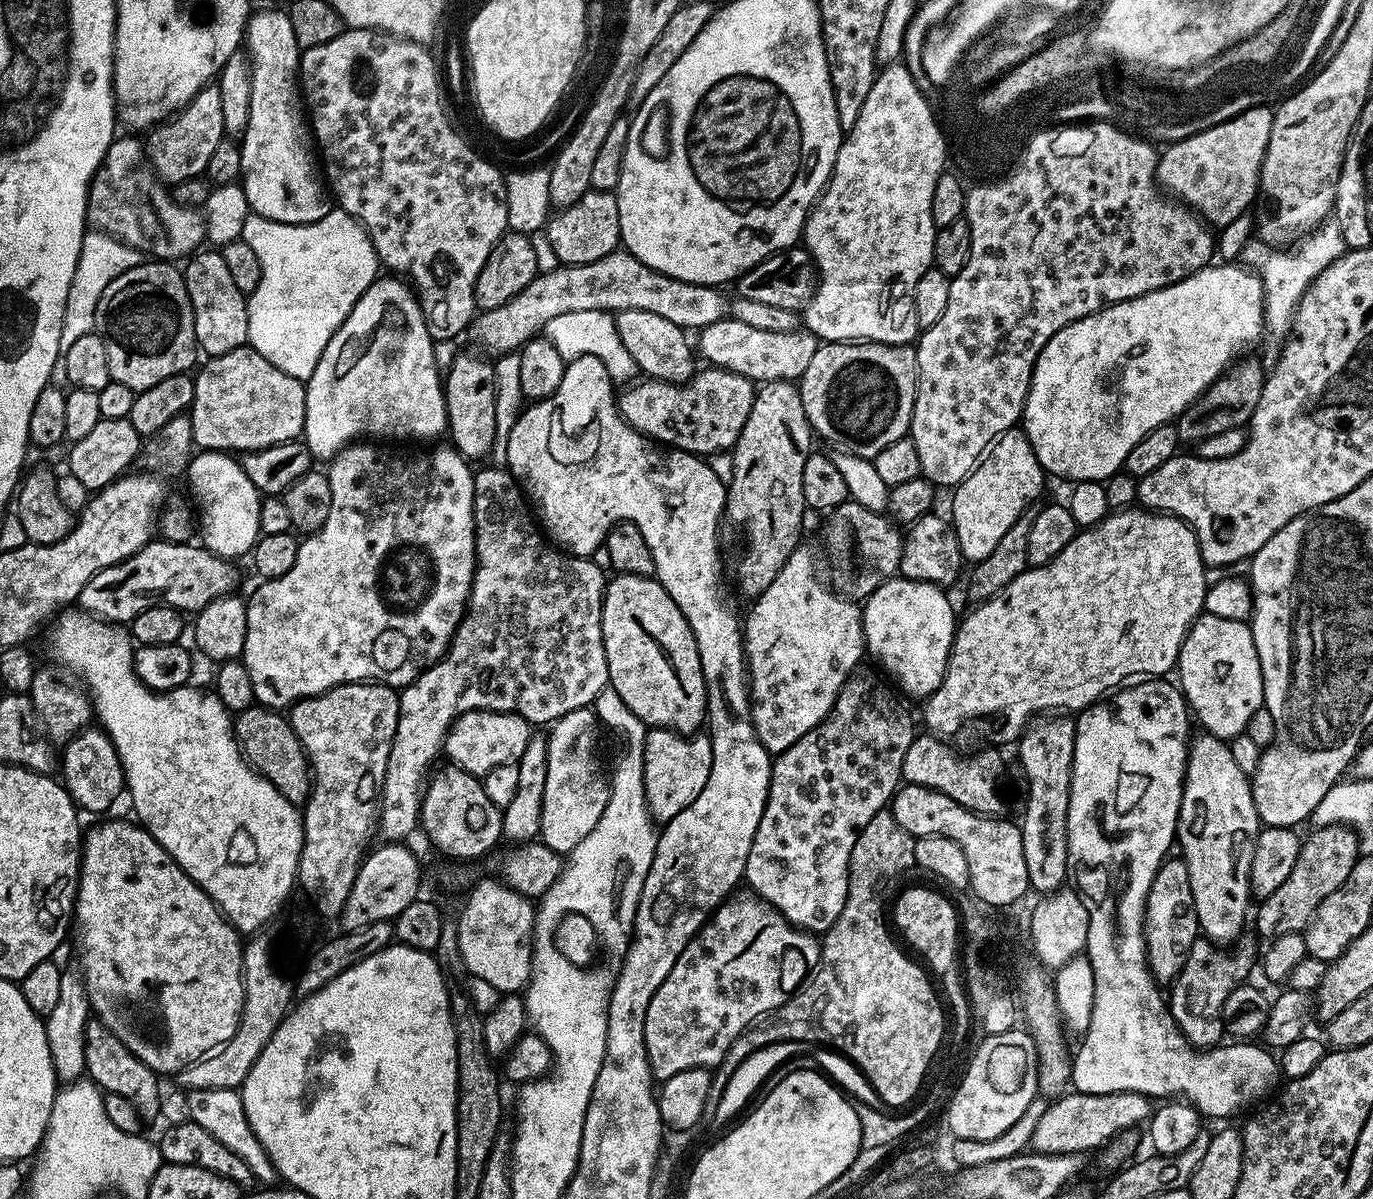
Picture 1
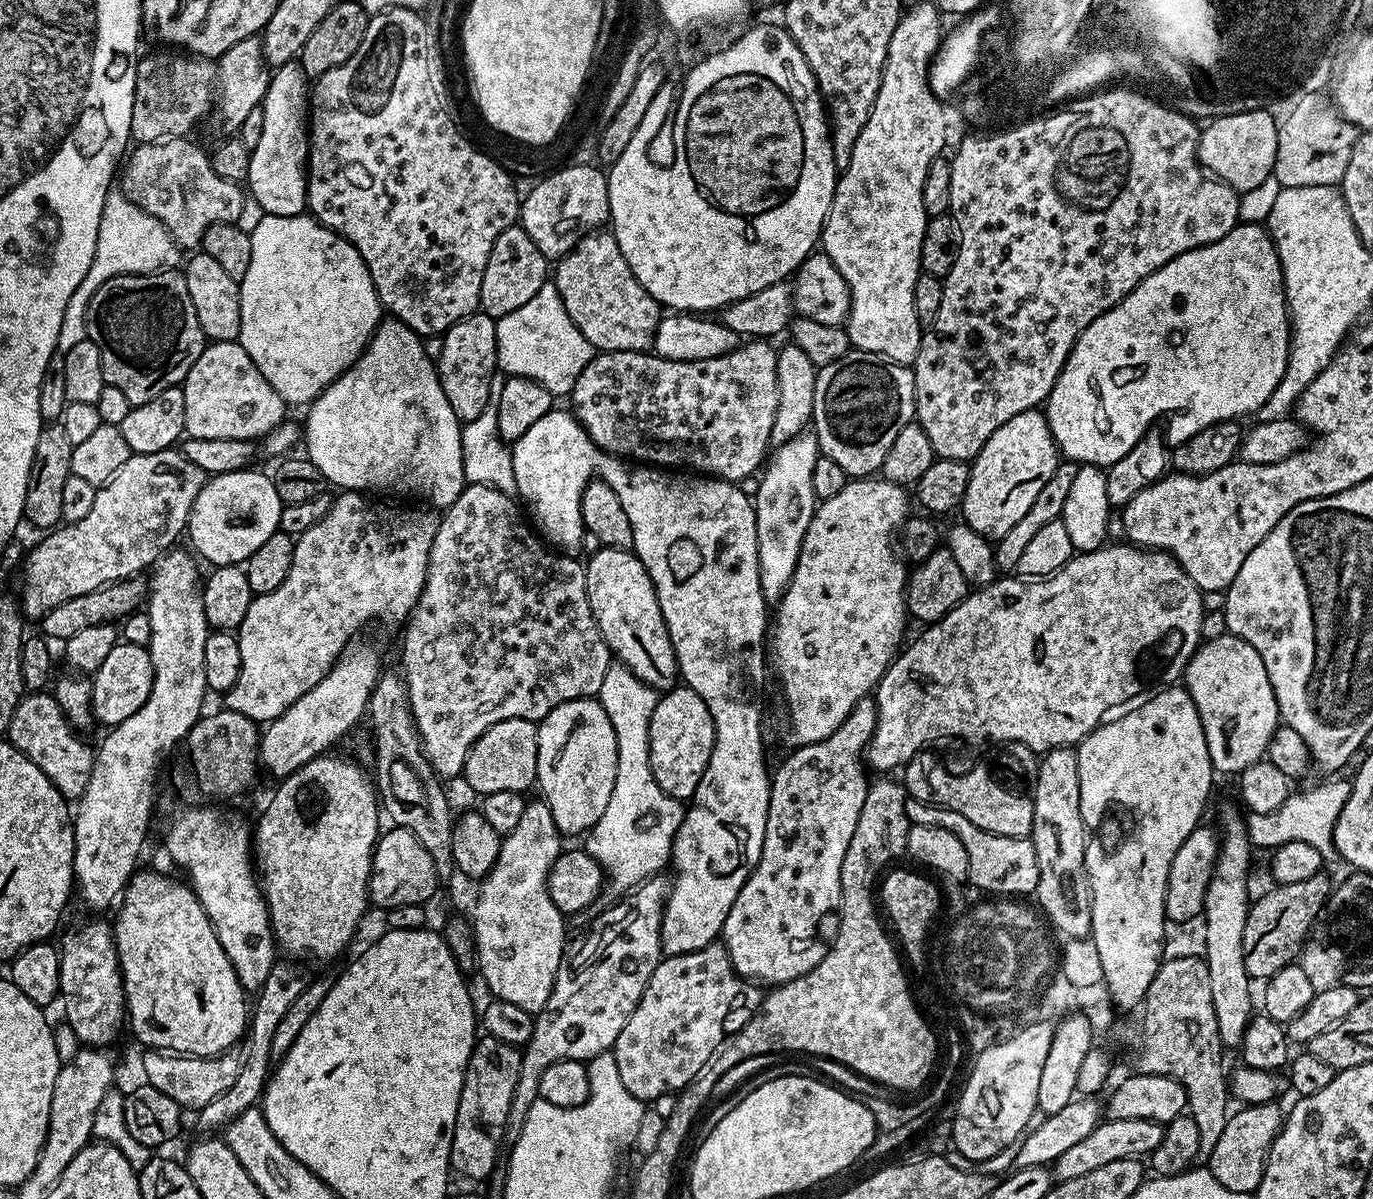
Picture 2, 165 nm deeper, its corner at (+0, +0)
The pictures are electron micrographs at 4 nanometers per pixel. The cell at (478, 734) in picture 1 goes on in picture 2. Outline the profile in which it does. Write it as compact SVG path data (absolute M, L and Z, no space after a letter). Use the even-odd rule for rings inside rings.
M510 718L490 726L490 730L486 730L486 734L482 734L482 738L478 738L478 742L474 742L474 746L464 763L462 780L465 780L474 791L480 792L481 797L498 794L498 790L527 793L528 787L533 787L536 784L536 759L538 758L536 729L537 725L533 721L522 718Z

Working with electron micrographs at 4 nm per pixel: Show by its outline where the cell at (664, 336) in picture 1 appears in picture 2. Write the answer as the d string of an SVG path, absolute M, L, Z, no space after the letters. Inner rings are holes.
M608 230L589 232L554 264L554 283L566 314L600 352L648 352L662 317L662 306L634 278L616 237Z

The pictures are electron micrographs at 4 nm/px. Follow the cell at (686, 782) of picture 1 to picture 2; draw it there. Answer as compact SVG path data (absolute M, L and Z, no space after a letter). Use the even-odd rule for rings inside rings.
M677 686L665 691L657 699L650 718L650 766L658 786L662 786L662 790L666 790L666 794L670 794L676 800L691 801L698 790L698 782L702 782L702 774L710 762L715 741L716 723L714 718L710 718L710 710L706 702L702 702L702 698L698 698L698 694L687 686Z

